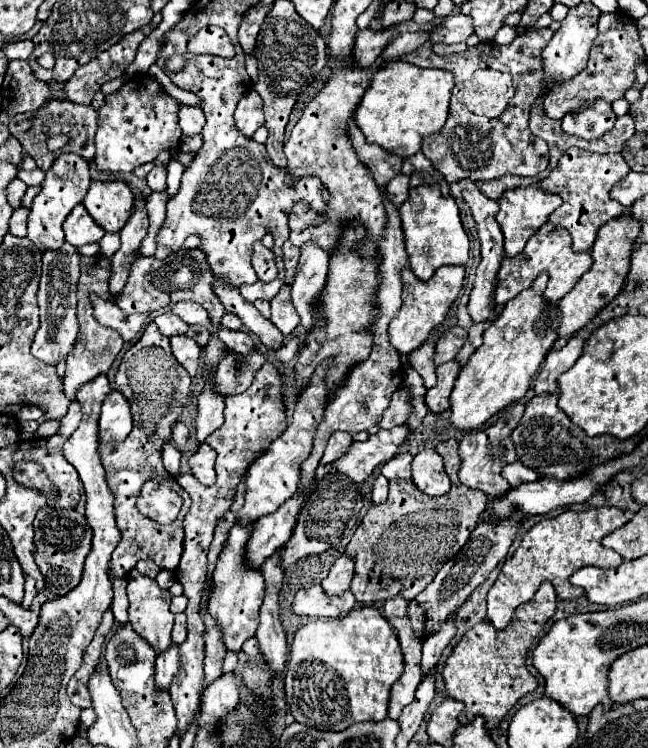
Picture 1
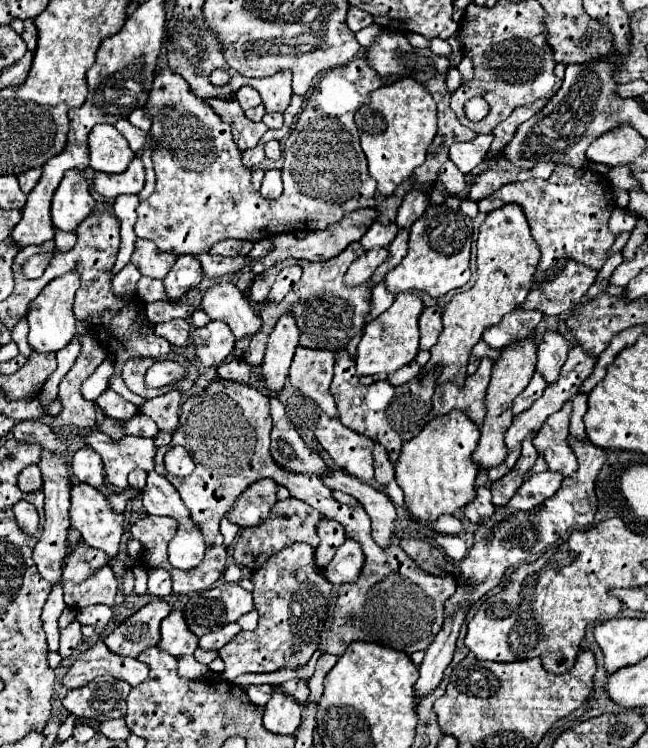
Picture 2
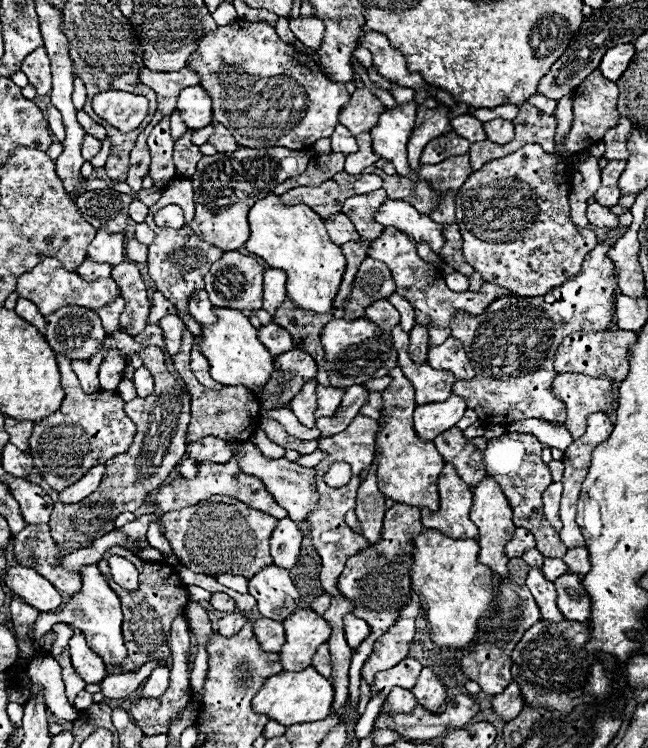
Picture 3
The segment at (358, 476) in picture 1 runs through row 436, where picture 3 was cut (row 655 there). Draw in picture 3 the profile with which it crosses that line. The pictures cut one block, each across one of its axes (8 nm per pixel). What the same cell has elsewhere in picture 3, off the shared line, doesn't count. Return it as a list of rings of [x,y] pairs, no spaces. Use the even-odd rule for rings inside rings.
[[[408,602],[400,608],[400,618],[390,626],[376,642],[372,648],[372,654],[362,666],[362,678],[370,686],[370,698],[376,696],[374,688],[374,676],[380,670],[388,670],[396,666],[402,658],[408,656],[408,644],[412,642],[414,636],[414,620],[418,616],[420,604],[418,602]]]

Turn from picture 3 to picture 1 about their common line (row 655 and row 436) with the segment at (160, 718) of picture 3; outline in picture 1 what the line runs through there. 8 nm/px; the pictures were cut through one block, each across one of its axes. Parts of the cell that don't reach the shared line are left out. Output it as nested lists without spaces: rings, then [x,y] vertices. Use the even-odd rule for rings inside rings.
[[[176,422],[176,424],[174,424],[174,428],[172,428],[172,442],[174,442],[174,446],[176,446],[176,448],[182,448],[182,446],[186,444],[188,436],[190,436],[190,432],[188,432],[186,424]]]

